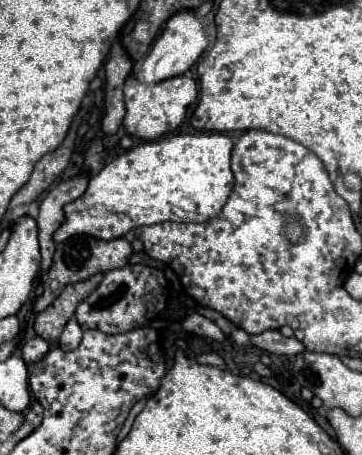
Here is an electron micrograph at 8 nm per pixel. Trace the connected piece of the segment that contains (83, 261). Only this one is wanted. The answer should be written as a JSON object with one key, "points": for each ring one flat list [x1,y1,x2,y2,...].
{"points":[[76,236,76,238,70,238,62,244,56,246,56,252,54,252,54,262,50,266,50,272,44,280,44,294,36,300,34,304,34,312,42,312,44,308,48,308,62,292,64,286,68,284,76,284,80,280,86,280,90,276,94,276,96,272,108,272,108,270,114,270,114,268,124,268,128,264,128,258,132,254,132,246,126,238,116,238,116,240,98,240,98,238,92,238,92,236]]}

